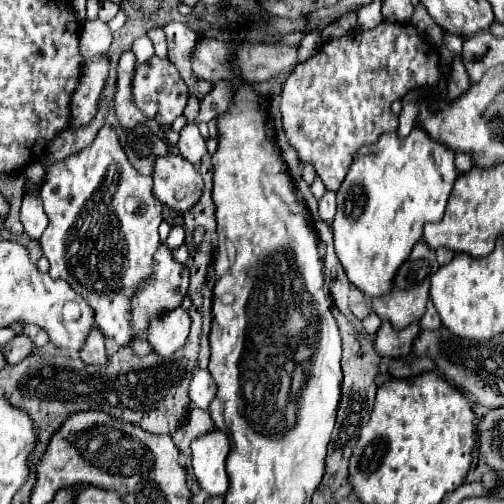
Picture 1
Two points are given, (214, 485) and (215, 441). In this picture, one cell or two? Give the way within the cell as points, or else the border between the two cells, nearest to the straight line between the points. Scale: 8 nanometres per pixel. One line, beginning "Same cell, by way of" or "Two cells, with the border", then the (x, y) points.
Same cell, by way of (212, 487)

